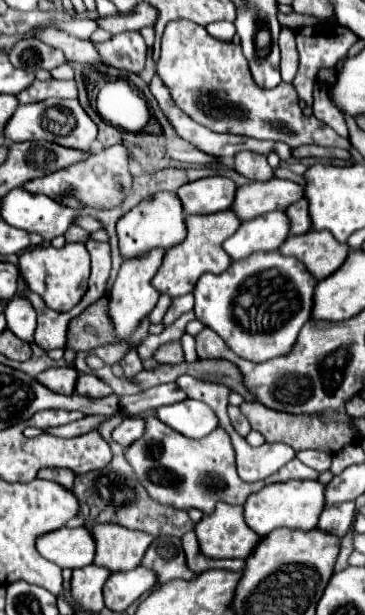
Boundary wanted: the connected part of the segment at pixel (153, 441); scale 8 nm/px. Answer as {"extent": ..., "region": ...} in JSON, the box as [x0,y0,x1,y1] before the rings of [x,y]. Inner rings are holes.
{"extent":[126,416,320,514],"region":[[[156,416],[146,418],[146,434],[136,440],[126,450],[126,460],[134,468],[138,480],[148,490],[148,494],[168,506],[190,510],[198,508],[204,514],[212,514],[214,506],[218,502],[226,504],[244,504],[246,498],[258,490],[262,490],[268,484],[274,482],[288,482],[288,480],[318,480],[320,472],[304,466],[298,458],[290,460],[286,466],[282,466],[278,472],[268,476],[260,482],[244,482],[236,474],[236,462],[234,462],[234,448],[230,442],[230,436],[216,428],[202,440],[190,440],[164,422],[160,422]]]}

